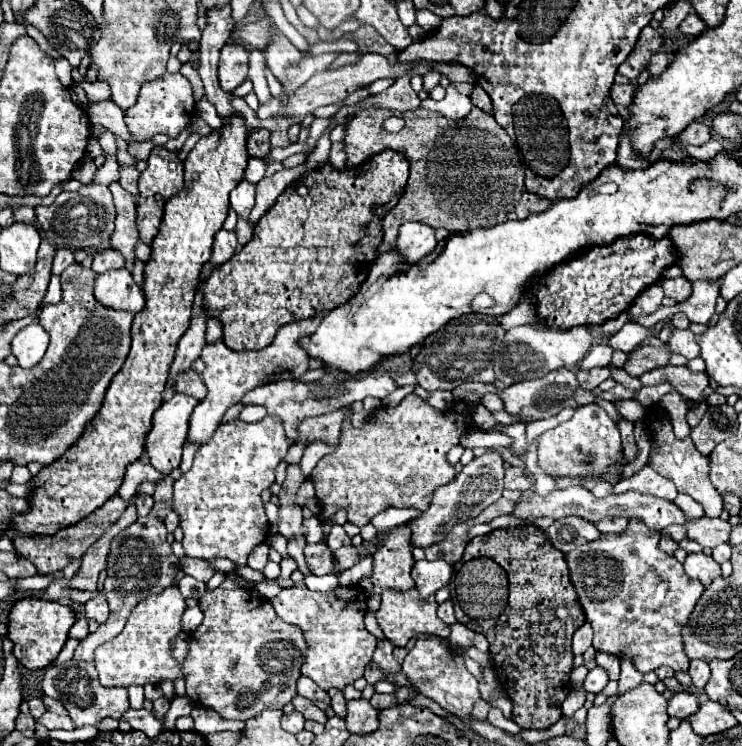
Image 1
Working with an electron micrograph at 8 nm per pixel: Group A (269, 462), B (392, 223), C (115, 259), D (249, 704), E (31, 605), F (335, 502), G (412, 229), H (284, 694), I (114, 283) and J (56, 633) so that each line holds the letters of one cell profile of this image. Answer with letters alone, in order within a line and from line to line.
A
B
C
D H
E J
F
G
I

